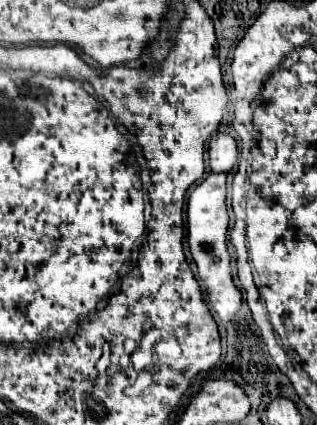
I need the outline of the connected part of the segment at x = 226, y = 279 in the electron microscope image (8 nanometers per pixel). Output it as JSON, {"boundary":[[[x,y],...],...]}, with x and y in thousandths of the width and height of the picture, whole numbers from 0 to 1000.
{"boundary":[[[659,409],[596,461],[590,475],[590,541],[596,541],[596,588],[628,635],[628,659],[653,687],[653,720],[703,762],[722,762],[760,725],[760,687],[729,659],[722,598],[716,598],[716,532],[722,504],[710,485],[710,409]]]}

